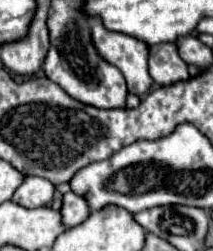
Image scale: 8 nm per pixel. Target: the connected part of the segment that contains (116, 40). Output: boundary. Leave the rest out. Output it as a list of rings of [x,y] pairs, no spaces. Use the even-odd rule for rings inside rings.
[[[91,20],[91,40],[99,56],[121,70],[131,94],[143,96],[153,86],[147,70],[149,46],[145,42],[127,34],[109,32],[99,20]]]

